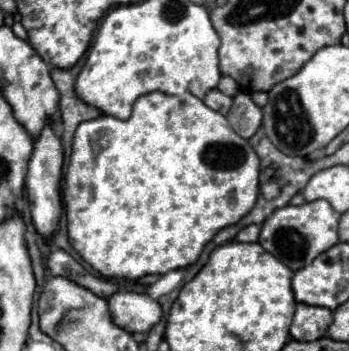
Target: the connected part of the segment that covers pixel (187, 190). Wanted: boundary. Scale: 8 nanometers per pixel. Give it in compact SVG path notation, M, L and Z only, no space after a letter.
M150 92L136 100L128 120L98 116L80 124L74 132L70 166L64 176L70 244L104 278L138 280L146 274L164 274L194 264L204 244L218 230L246 216L258 198L260 158L252 152L248 138L260 124L262 110L246 92L234 96L228 120L190 92L184 96Z

